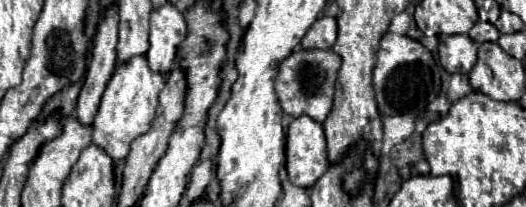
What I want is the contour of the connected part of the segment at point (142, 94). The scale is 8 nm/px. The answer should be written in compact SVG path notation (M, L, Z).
M145 55L131 57L125 63L119 63L115 67L115 73L107 83L107 89L99 103L99 111L93 121L93 129L95 129L93 143L97 147L101 147L113 161L125 159L129 153L131 141L149 131L157 105L159 105L157 97L159 97L159 91L163 89L163 85L165 85L163 73L151 71Z

